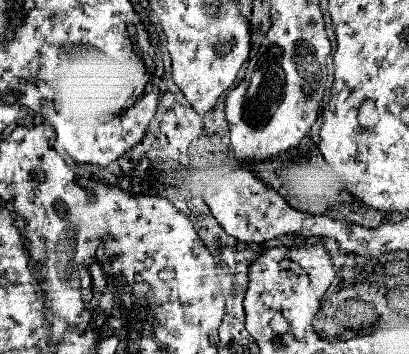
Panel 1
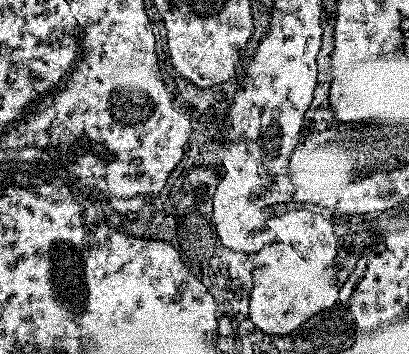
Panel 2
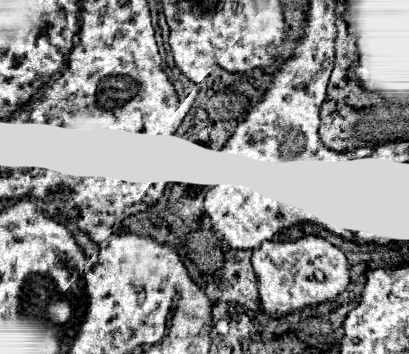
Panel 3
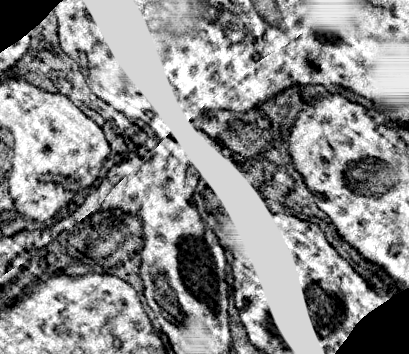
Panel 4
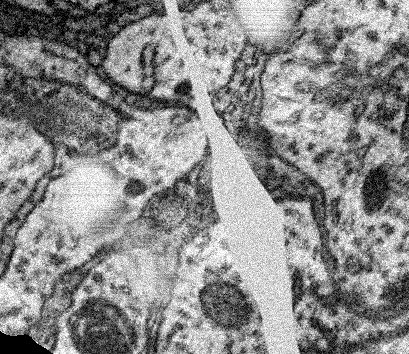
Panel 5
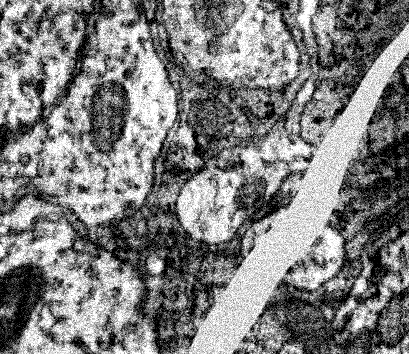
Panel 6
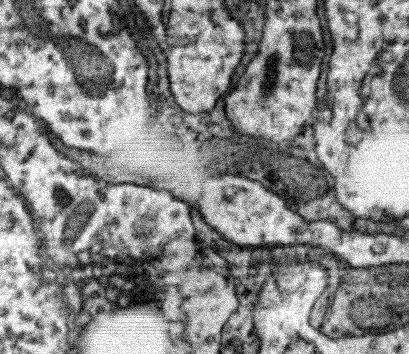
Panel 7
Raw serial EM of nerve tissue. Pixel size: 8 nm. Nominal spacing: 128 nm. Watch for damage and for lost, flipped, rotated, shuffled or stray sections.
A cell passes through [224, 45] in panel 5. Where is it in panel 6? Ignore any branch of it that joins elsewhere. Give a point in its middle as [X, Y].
[305, 261]

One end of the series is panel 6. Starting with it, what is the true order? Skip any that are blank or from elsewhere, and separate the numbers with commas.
6, 3, 2, 5, 4, 1, 7

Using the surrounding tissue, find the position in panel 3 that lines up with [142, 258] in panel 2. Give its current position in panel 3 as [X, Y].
[141, 252]

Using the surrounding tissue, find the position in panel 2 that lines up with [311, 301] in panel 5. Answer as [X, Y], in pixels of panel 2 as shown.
[69, 123]

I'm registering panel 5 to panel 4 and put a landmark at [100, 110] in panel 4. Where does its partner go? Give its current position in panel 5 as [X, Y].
[247, 66]

